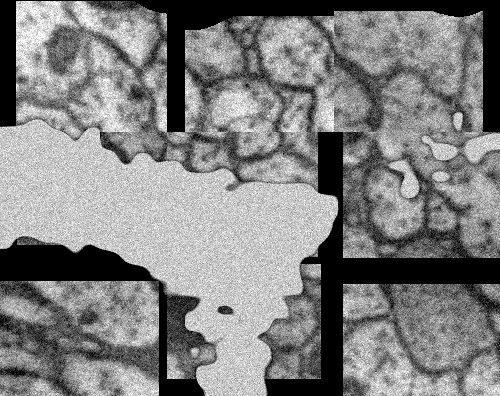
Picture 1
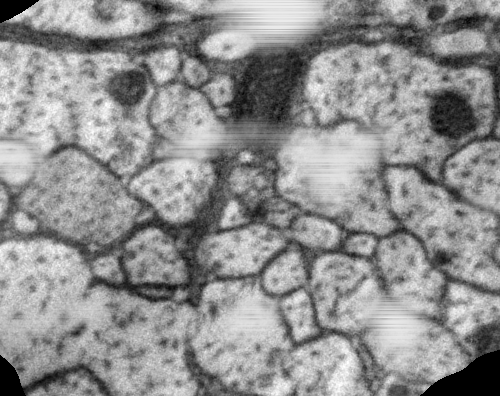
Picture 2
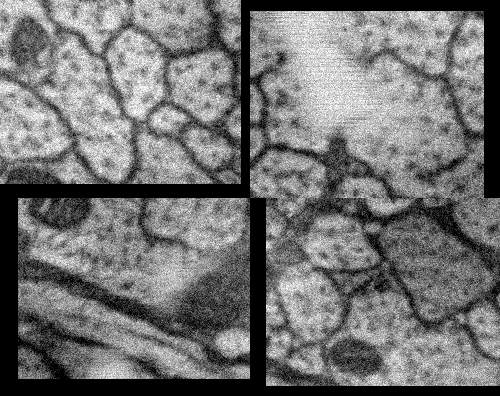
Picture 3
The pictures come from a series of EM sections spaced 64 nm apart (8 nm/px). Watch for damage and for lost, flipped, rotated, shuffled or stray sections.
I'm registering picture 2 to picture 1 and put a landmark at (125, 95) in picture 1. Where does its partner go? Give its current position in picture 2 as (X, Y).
(458, 254)

